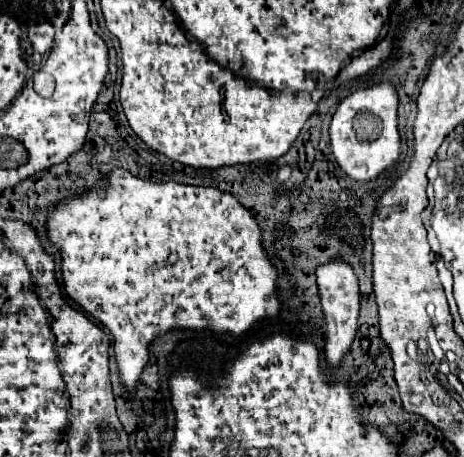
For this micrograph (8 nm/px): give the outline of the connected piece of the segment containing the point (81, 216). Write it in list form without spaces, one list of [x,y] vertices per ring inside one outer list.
[[[117,168],[105,180],[101,180],[93,190],[83,194],[81,198],[71,198],[61,202],[53,212],[47,222],[47,232],[49,240],[61,248],[61,268],[63,268],[63,284],[67,296],[77,302],[87,314],[91,314],[95,320],[105,324],[109,332],[115,338],[115,354],[117,354],[117,364],[119,364],[119,378],[125,388],[125,392],[135,392],[137,378],[141,376],[143,366],[149,360],[149,344],[153,342],[155,336],[173,330],[173,328],[189,328],[189,330],[213,330],[213,332],[231,332],[235,336],[247,332],[255,322],[267,316],[275,316],[279,312],[279,302],[275,298],[275,282],[277,282],[277,272],[271,266],[265,250],[261,248],[261,230],[251,216],[249,210],[245,210],[231,194],[225,194],[215,187],[193,186],[177,184],[177,182],[163,182],[155,184],[143,178],[135,178],[131,172]]]

